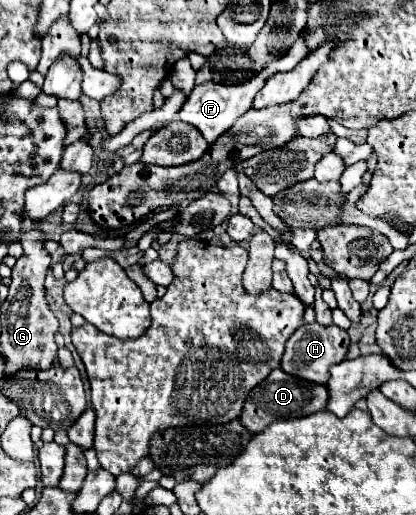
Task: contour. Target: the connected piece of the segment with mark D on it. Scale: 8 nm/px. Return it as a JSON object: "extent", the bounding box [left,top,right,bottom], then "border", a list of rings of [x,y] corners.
{"extent":[240,368,328,434],"border":[[[276,368],[270,372],[266,380],[262,380],[246,398],[244,410],[240,414],[240,420],[244,420],[244,426],[252,430],[252,434],[262,432],[268,424],[276,420],[288,420],[288,418],[302,418],[320,410],[326,410],[328,404],[328,386],[326,384],[314,384],[302,378],[296,378],[292,374],[286,374],[282,368]]]}

